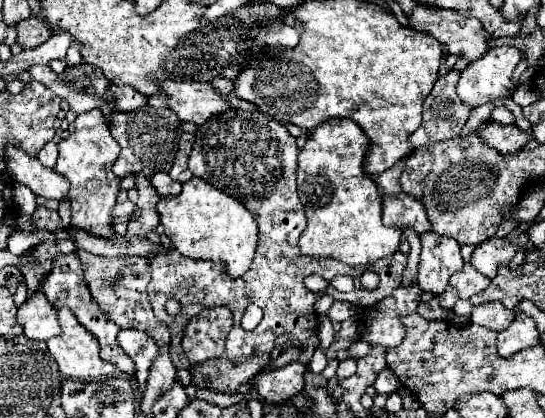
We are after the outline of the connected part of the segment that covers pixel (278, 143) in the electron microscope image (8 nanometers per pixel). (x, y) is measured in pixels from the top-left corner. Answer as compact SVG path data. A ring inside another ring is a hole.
M228 110L224 114L218 114L210 118L210 122L204 122L194 140L194 148L190 154L190 172L206 182L210 182L216 188L222 188L222 192L234 196L236 200L242 200L244 206L254 212L260 234L258 234L258 248L252 260L250 270L240 278L230 278L220 262L210 260L192 260L182 254L178 254L174 248L168 254L158 254L150 260L152 268L152 280L148 284L148 300L150 306L160 322L164 322L170 328L170 358L176 368L190 368L188 358L184 358L180 340L184 334L186 324L190 318L200 314L206 308L214 306L226 306L234 314L234 328L230 330L226 338L226 352L212 362L204 362L194 368L194 384L200 388L216 388L218 392L234 394L240 384L250 382L254 374L258 374L266 364L268 358L276 346L276 338L282 334L294 334L294 338L302 344L304 350L300 360L308 366L316 346L318 346L318 314L310 312L314 310L314 302L324 296L332 294L336 300L346 300L354 306L372 306L386 298L400 282L402 272L406 268L406 256L402 252L396 252L388 258L380 258L374 262L374 266L346 266L340 260L334 258L316 258L306 256L298 248L298 236L306 228L306 214L304 206L298 200L296 192L296 170L298 170L298 146L296 138L286 132L286 128L270 118L268 114L250 114L244 110ZM364 270L374 270L380 276L380 284L376 290L368 292L360 286L360 276ZM310 274L318 274L324 280L330 280L338 274L348 274L354 278L356 290L350 294L340 294L334 288L326 288L324 292L310 292L304 286L304 278ZM176 298L182 302L182 312L176 318L170 318L164 310L164 304ZM256 304L262 308L264 318L262 322L252 330L246 332L240 326L240 318L244 310ZM206 376L210 376L210 384L204 384Z

